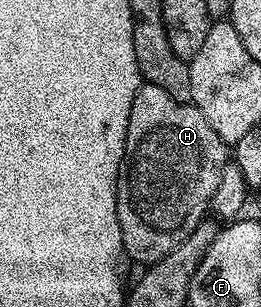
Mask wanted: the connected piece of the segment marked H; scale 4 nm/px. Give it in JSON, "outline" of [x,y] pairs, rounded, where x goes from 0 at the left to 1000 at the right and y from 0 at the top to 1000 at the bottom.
{"outline":[[[544,270],[502,332],[479,511],[448,573],[448,694],[479,792],[479,834],[529,847],[540,866],[567,866],[670,814],[670,801],[686,801],[686,788],[701,788],[701,775],[716,775],[716,762],[732,762],[732,749],[747,749],[747,736],[789,713],[866,531],[862,459],[824,436],[824,423],[808,423],[808,397],[778,384],[736,332],[674,326],[640,306],[640,293]]]}

